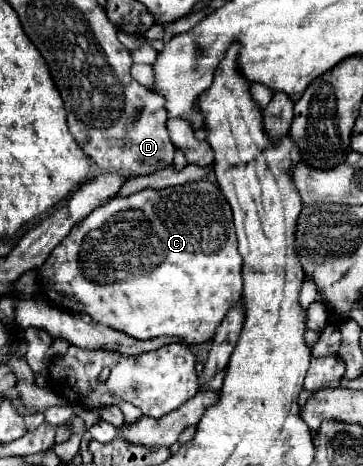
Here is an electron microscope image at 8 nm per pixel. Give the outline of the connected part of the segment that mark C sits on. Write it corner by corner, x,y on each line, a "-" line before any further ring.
193,181
193,183
173,185
173,187
165,187
165,189
143,189
143,191
129,195
129,197
115,197
109,203
97,207
93,213
89,213
85,217
85,221
81,221
79,225
75,225
71,229
69,237
65,237
51,251
51,255
47,257
43,267
39,269
39,279
41,279
45,295
53,303
59,303
61,307
67,307
69,311
75,311
75,313
87,313
97,323
103,323
103,325
113,327
117,331
123,331
125,335
129,335
133,339
155,339
155,337
163,337
163,335
177,335
181,339
187,339
187,343
191,343
191,345
199,345
199,343
207,343
213,339
215,329
219,327
219,323
223,321
227,311
241,297
241,291
243,291
241,269
243,269
243,261
241,261
241,255
237,251
233,215
231,215
231,207
229,207
227,199
223,197
217,183

